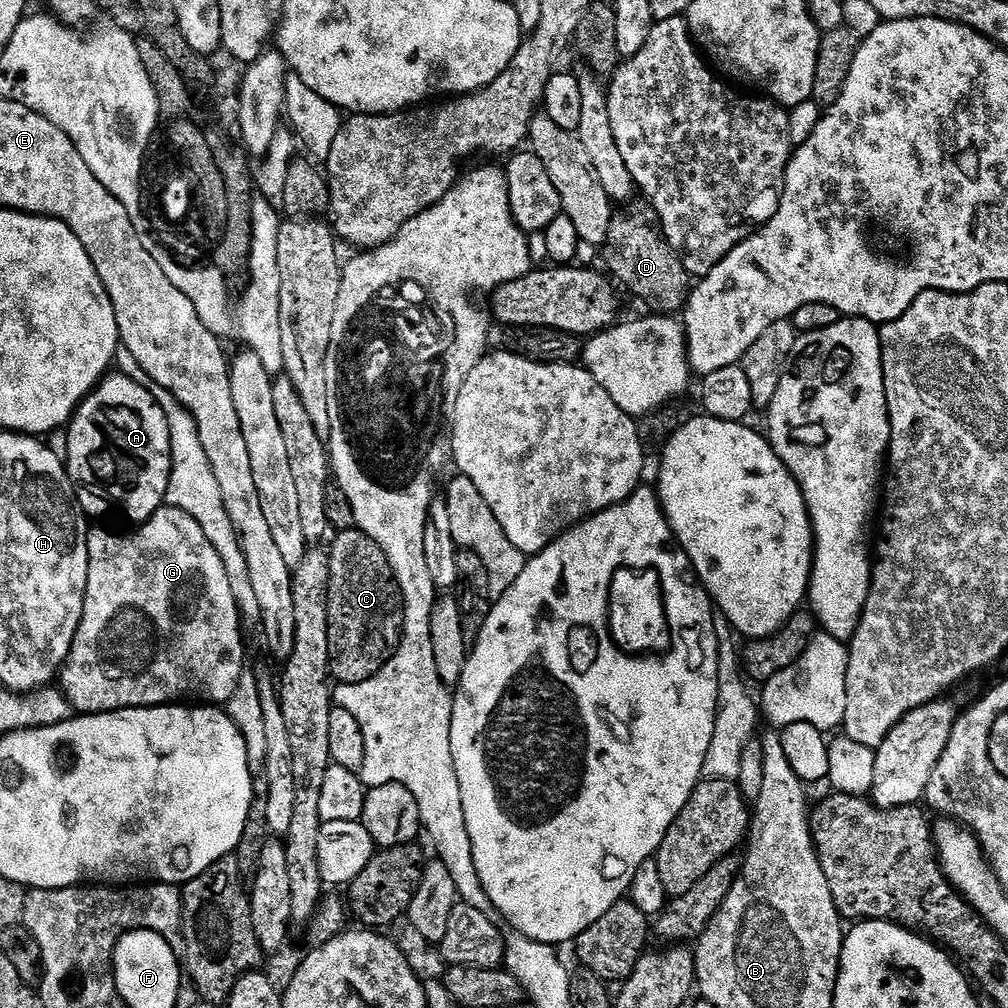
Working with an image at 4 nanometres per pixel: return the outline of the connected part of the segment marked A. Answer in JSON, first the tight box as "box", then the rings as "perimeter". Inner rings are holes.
{"box":[66,375,172,526],"perimeter":[[[105,375],[93,388],[67,425],[66,467],[81,489],[89,488],[104,500],[96,508],[98,515],[117,512],[132,526],[139,526],[156,514],[168,494],[172,477],[170,416],[138,381],[112,375]]]}

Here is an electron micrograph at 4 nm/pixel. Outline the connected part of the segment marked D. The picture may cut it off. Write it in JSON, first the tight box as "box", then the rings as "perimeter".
{"box":[603,209,692,314],"perimeter":[[[651,209],[638,210],[624,222],[615,221],[603,247],[607,271],[642,300],[652,300],[651,311],[674,314],[681,311],[691,295],[692,276],[685,270],[684,259],[668,243]]]}

